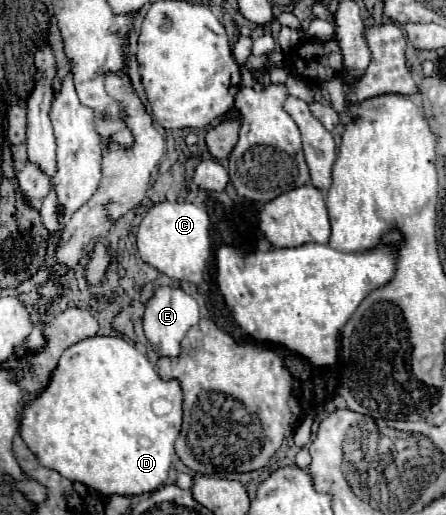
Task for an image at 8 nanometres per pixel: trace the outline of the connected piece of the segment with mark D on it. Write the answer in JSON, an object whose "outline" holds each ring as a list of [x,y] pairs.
{"outline":[[[93,336],[93,338],[85,338],[73,346],[69,346],[53,376],[51,376],[51,382],[49,386],[45,388],[45,392],[35,398],[31,404],[25,406],[23,410],[23,420],[21,420],[21,438],[25,440],[25,444],[29,446],[29,450],[37,456],[39,464],[45,466],[45,468],[53,468],[57,470],[63,478],[71,480],[71,482],[81,482],[105,496],[113,496],[113,494],[121,494],[121,496],[135,496],[135,494],[147,494],[147,492],[153,492],[157,490],[159,486],[163,486],[167,482],[167,472],[169,468],[173,466],[173,460],[175,460],[175,440],[179,438],[179,432],[181,432],[181,420],[183,420],[183,392],[181,392],[181,386],[175,378],[171,380],[163,380],[153,364],[147,360],[145,354],[141,354],[135,343],[130,340],[123,340],[119,336]]]}

